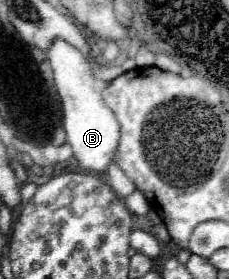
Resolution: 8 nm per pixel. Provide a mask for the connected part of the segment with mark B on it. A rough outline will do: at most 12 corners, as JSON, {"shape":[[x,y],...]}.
{"shape":[[54,39],[48,59],[66,143],[106,171],[120,127],[86,55]]}

